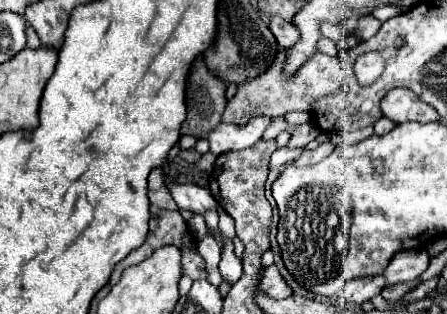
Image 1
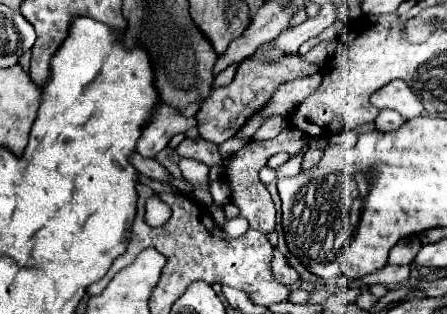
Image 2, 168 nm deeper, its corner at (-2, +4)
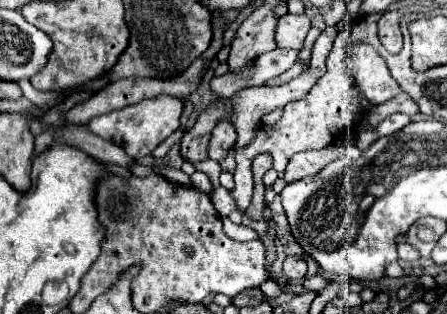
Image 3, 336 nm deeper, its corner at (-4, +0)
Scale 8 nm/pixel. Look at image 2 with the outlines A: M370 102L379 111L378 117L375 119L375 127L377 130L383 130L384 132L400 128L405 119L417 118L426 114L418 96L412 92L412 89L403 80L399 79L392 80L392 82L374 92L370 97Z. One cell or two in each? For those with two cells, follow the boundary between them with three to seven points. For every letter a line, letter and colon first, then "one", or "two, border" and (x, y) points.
A: two, border (378, 110), (383, 108), (394, 109), (405, 118)

